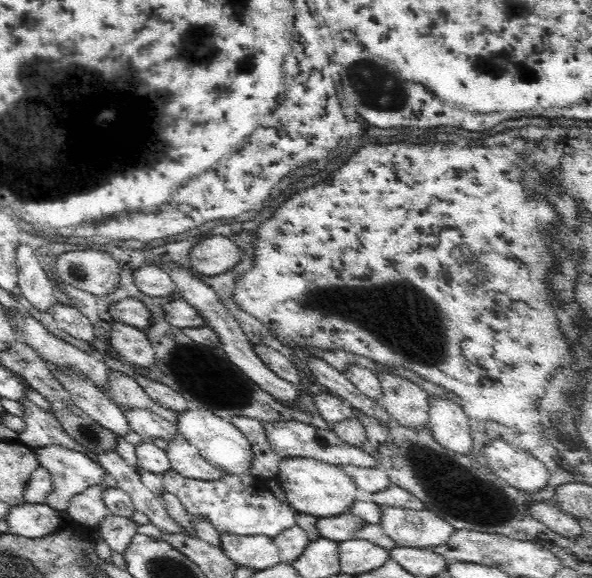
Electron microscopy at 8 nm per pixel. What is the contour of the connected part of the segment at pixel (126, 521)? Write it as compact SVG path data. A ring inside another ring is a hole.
M112 513L100 520L99 529L111 551L124 555L132 538L138 535L139 525L132 518L117 516Z

